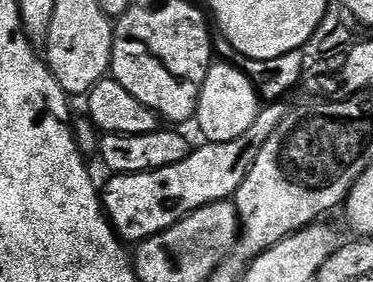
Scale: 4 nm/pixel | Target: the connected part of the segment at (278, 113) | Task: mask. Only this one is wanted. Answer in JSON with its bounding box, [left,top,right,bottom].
[101,103,285,242]

